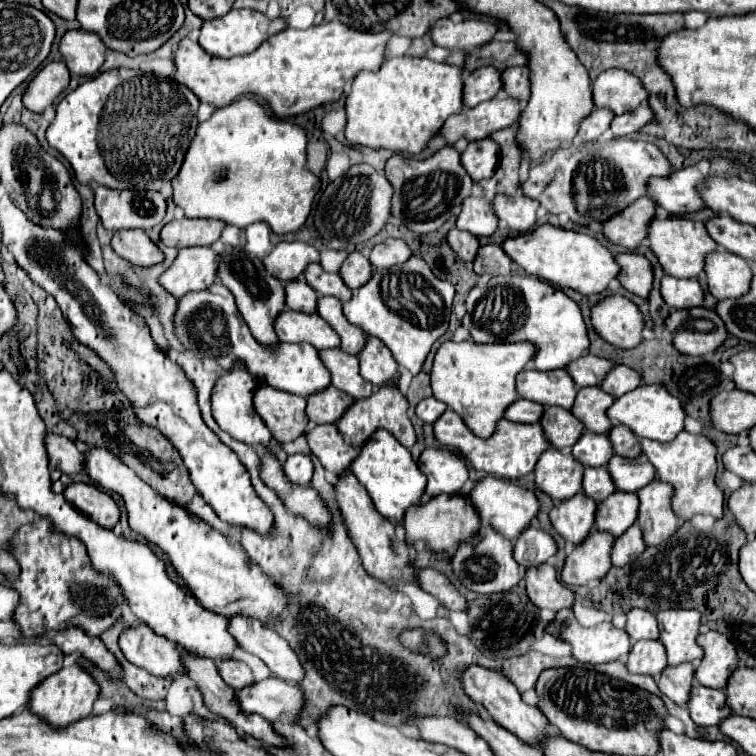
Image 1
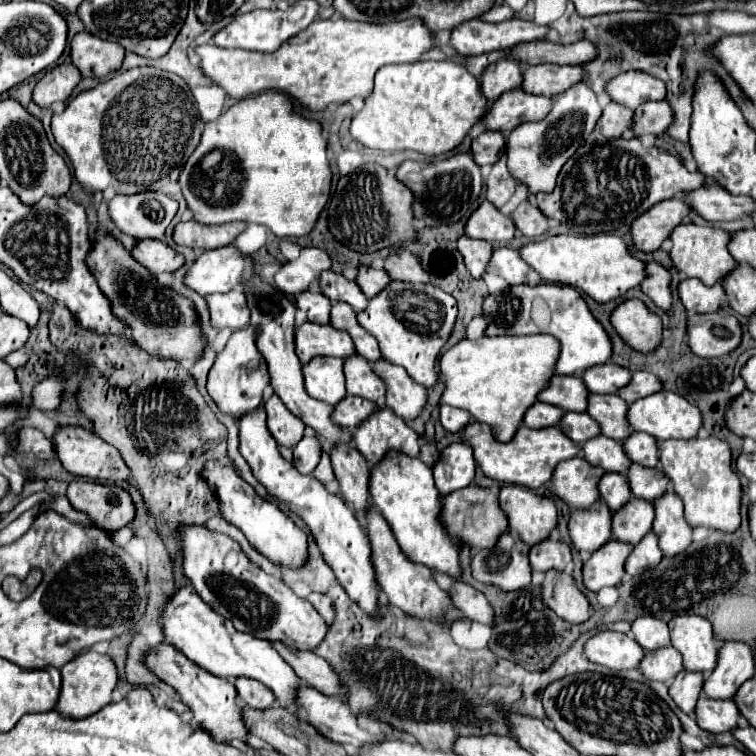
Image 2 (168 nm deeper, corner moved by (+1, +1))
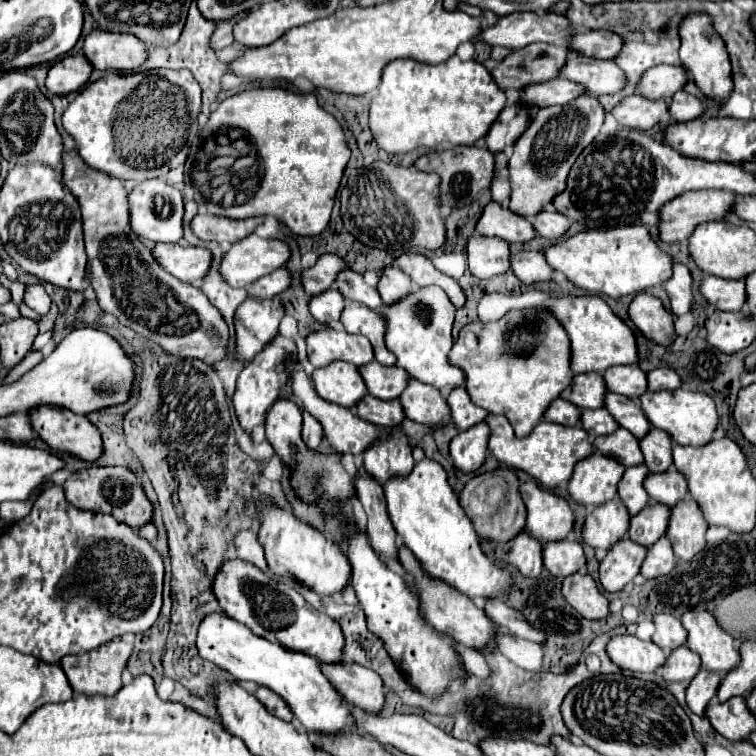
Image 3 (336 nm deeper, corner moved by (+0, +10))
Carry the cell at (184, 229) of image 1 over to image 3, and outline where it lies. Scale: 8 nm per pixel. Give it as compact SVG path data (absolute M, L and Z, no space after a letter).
M198 214L192 220L192 230L198 238L202 240L214 240L220 244L234 244L254 232L258 224L262 224L264 218L246 218L246 220L232 220L224 216L214 216L214 214Z

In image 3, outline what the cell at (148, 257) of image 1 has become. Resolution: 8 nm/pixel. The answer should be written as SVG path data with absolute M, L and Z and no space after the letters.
M156 244L154 258L158 264L182 282L194 282L208 274L212 252L188 244Z

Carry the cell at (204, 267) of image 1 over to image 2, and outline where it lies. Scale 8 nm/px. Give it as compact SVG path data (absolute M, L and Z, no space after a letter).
M217 247L203 251L185 273L185 287L199 293L227 293L241 283L243 257L235 247Z

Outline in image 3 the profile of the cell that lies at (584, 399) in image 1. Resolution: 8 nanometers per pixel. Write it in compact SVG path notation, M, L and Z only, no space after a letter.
M608 392L608 398L604 400L606 402L606 410L616 418L616 422L630 430L638 440L642 440L648 432L650 432L650 422L648 418L644 416L642 408L636 406L630 398L624 398L622 394L614 394L614 392Z

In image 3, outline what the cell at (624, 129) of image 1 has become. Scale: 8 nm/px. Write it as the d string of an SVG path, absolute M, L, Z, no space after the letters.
M684 90L674 94L674 98L670 102L670 116L674 120L684 122L684 118L698 118L702 114L704 114L704 104L696 96L692 96Z

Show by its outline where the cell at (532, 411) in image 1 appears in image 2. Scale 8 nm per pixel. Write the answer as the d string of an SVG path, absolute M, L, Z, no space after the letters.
M533 403L529 407L529 411L523 415L523 425L531 427L531 429L543 429L543 427L551 427L557 425L561 419L563 411L555 405L549 403Z

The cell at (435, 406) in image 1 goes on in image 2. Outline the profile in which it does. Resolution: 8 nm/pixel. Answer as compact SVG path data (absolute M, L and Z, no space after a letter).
M449 405L441 407L441 425L451 433L461 431L461 427L465 427L469 423L469 419L471 419L471 415L463 409L455 409Z

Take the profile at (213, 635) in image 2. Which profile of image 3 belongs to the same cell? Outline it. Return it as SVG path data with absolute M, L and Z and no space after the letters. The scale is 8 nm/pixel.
M210 614L210 618L200 622L198 652L204 660L220 666L238 680L268 686L272 692L282 696L308 734L342 734L346 730L358 730L350 706L344 704L342 694L328 682L320 670L320 662L312 656L256 638L256 634L252 634L244 624L222 614Z

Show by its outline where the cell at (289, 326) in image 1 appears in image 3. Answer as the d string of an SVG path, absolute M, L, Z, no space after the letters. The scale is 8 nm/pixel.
M324 328L306 338L308 360L314 368L324 368L336 360L354 364L356 368L374 360L372 344L360 334L348 334L346 330Z

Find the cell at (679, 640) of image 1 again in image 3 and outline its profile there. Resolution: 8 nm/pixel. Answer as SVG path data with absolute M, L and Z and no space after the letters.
M690 610L682 616L688 630L688 648L700 654L702 668L718 674L728 674L740 664L740 652L734 648L734 638L706 610Z

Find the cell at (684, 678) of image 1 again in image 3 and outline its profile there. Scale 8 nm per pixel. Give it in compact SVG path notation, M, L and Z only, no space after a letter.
M700 670L700 674L696 674L696 678L690 682L690 686L686 690L686 702L694 714L704 716L708 702L716 696L720 680L722 680L720 676L712 674L708 670Z

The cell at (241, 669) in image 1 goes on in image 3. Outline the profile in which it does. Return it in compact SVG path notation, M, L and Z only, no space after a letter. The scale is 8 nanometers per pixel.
M260 686L260 688L256 690L256 698L258 698L258 700L266 706L266 710L268 710L270 714L274 714L276 718L286 720L286 722L290 722L290 720L294 718L294 714L292 714L292 710L288 708L288 704L286 704L278 694L274 694L272 690Z

